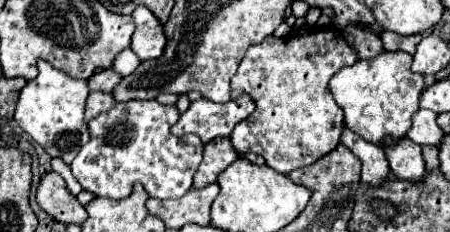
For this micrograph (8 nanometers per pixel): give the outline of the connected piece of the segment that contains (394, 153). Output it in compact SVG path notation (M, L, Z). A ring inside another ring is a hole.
M407 137L395 145L385 147L385 157L389 161L391 173L405 181L421 181L425 175L425 159L419 145L413 145Z

